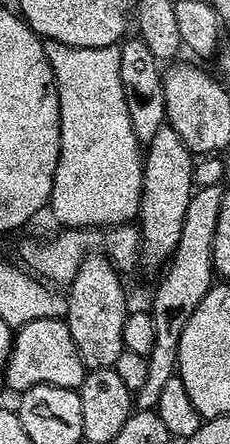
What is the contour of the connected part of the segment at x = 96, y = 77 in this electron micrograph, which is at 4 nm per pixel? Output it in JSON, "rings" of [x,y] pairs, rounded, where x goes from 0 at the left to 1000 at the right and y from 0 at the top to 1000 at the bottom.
{"rings":[[[235,90],[191,92],[196,119],[230,151],[257,212],[265,259],[265,336],[239,374],[239,401],[222,419],[222,446],[204,468],[287,514],[470,518],[513,505],[600,493],[622,428],[622,327],[570,293],[570,257],[552,257],[552,230],[535,221],[535,185],[517,176],[522,106],[330,108]]]}

